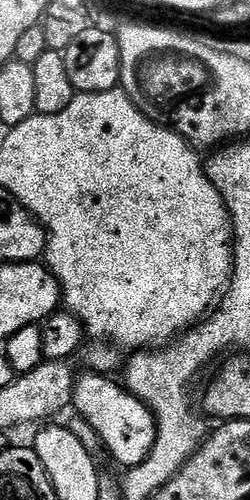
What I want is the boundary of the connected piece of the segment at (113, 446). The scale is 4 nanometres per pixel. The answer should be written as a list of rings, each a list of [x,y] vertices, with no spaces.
[[[91,372],[84,374],[75,379],[72,387],[72,406],[79,417],[85,418],[90,427],[100,438],[101,447],[123,468],[131,468],[142,464],[150,456],[150,452],[156,443],[156,417],[152,415],[152,409],[147,406],[131,389],[125,388],[119,381],[111,382],[110,379],[104,378],[103,373]]]

